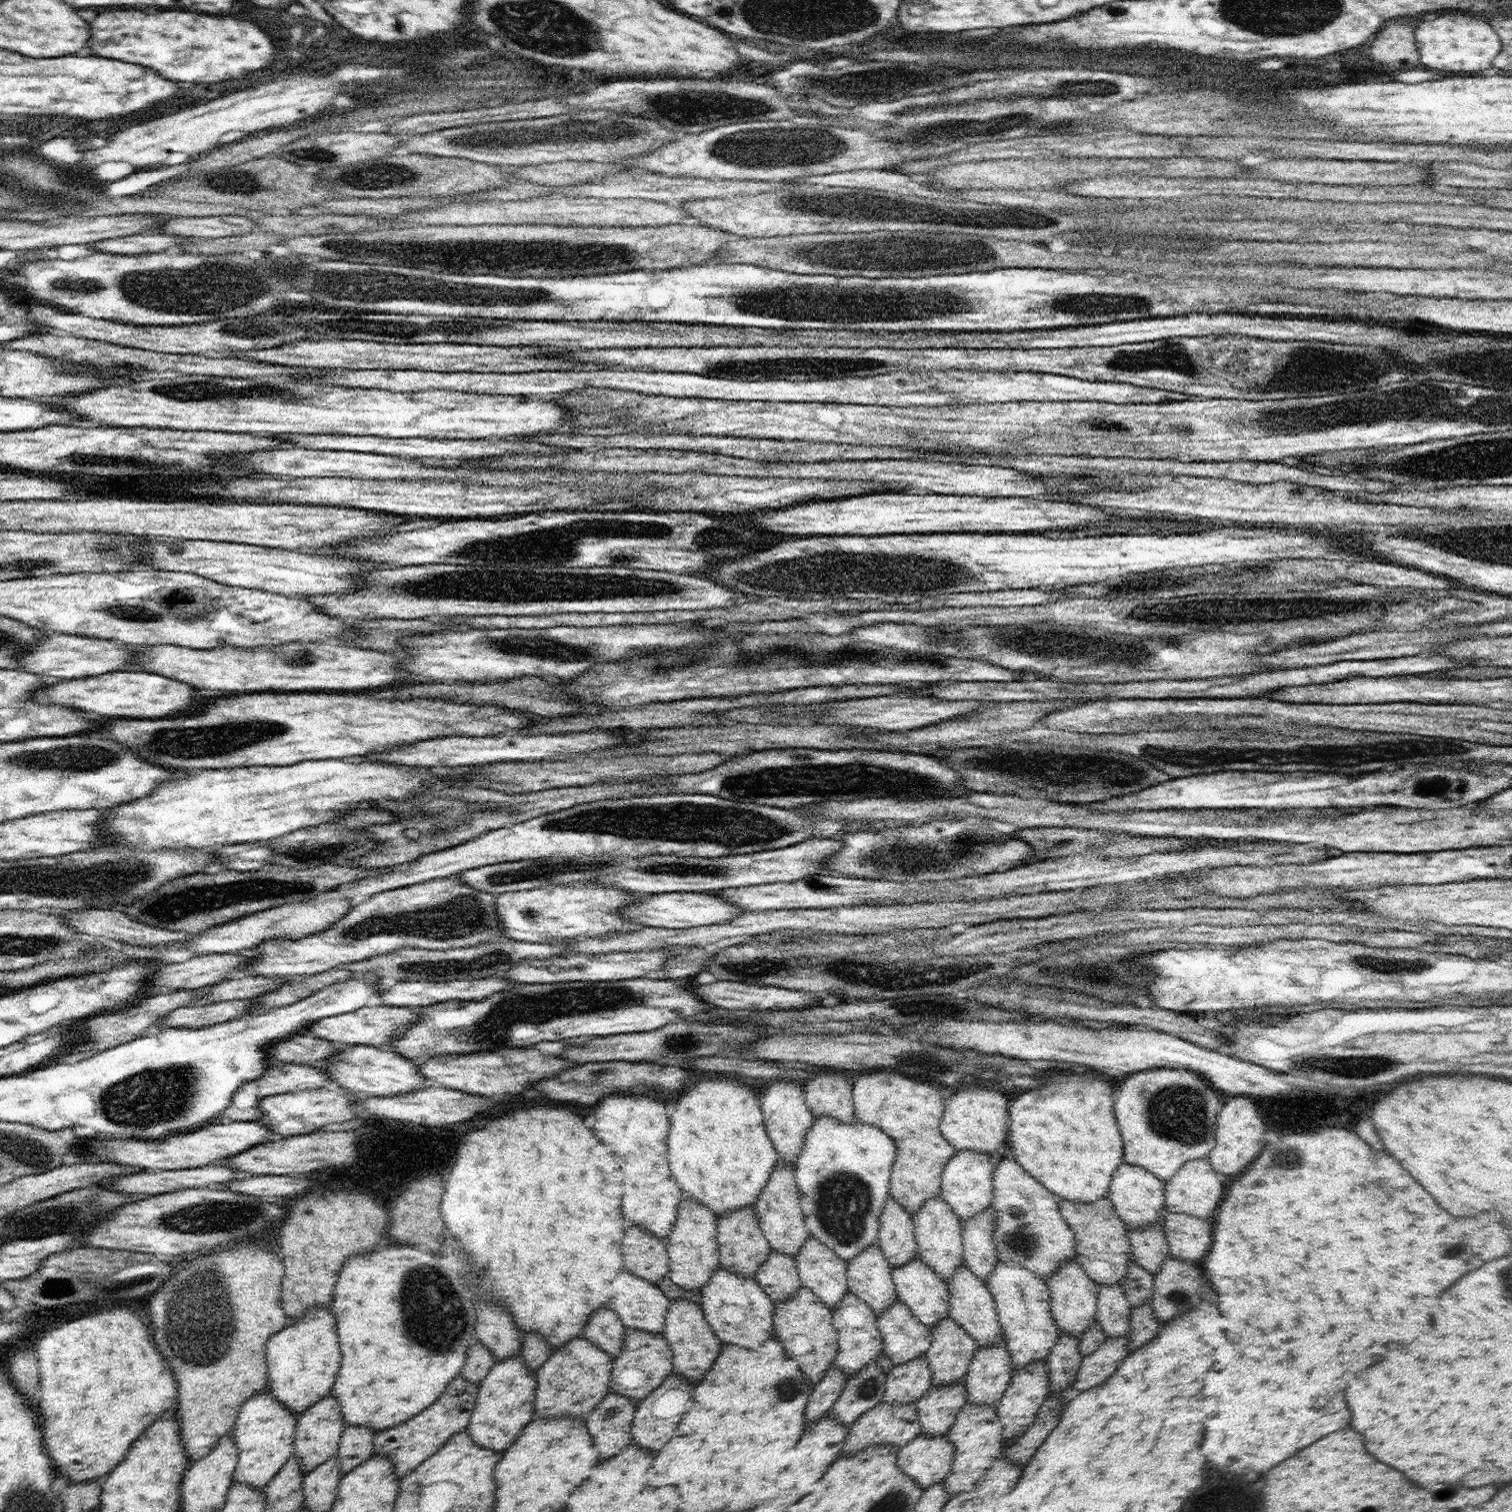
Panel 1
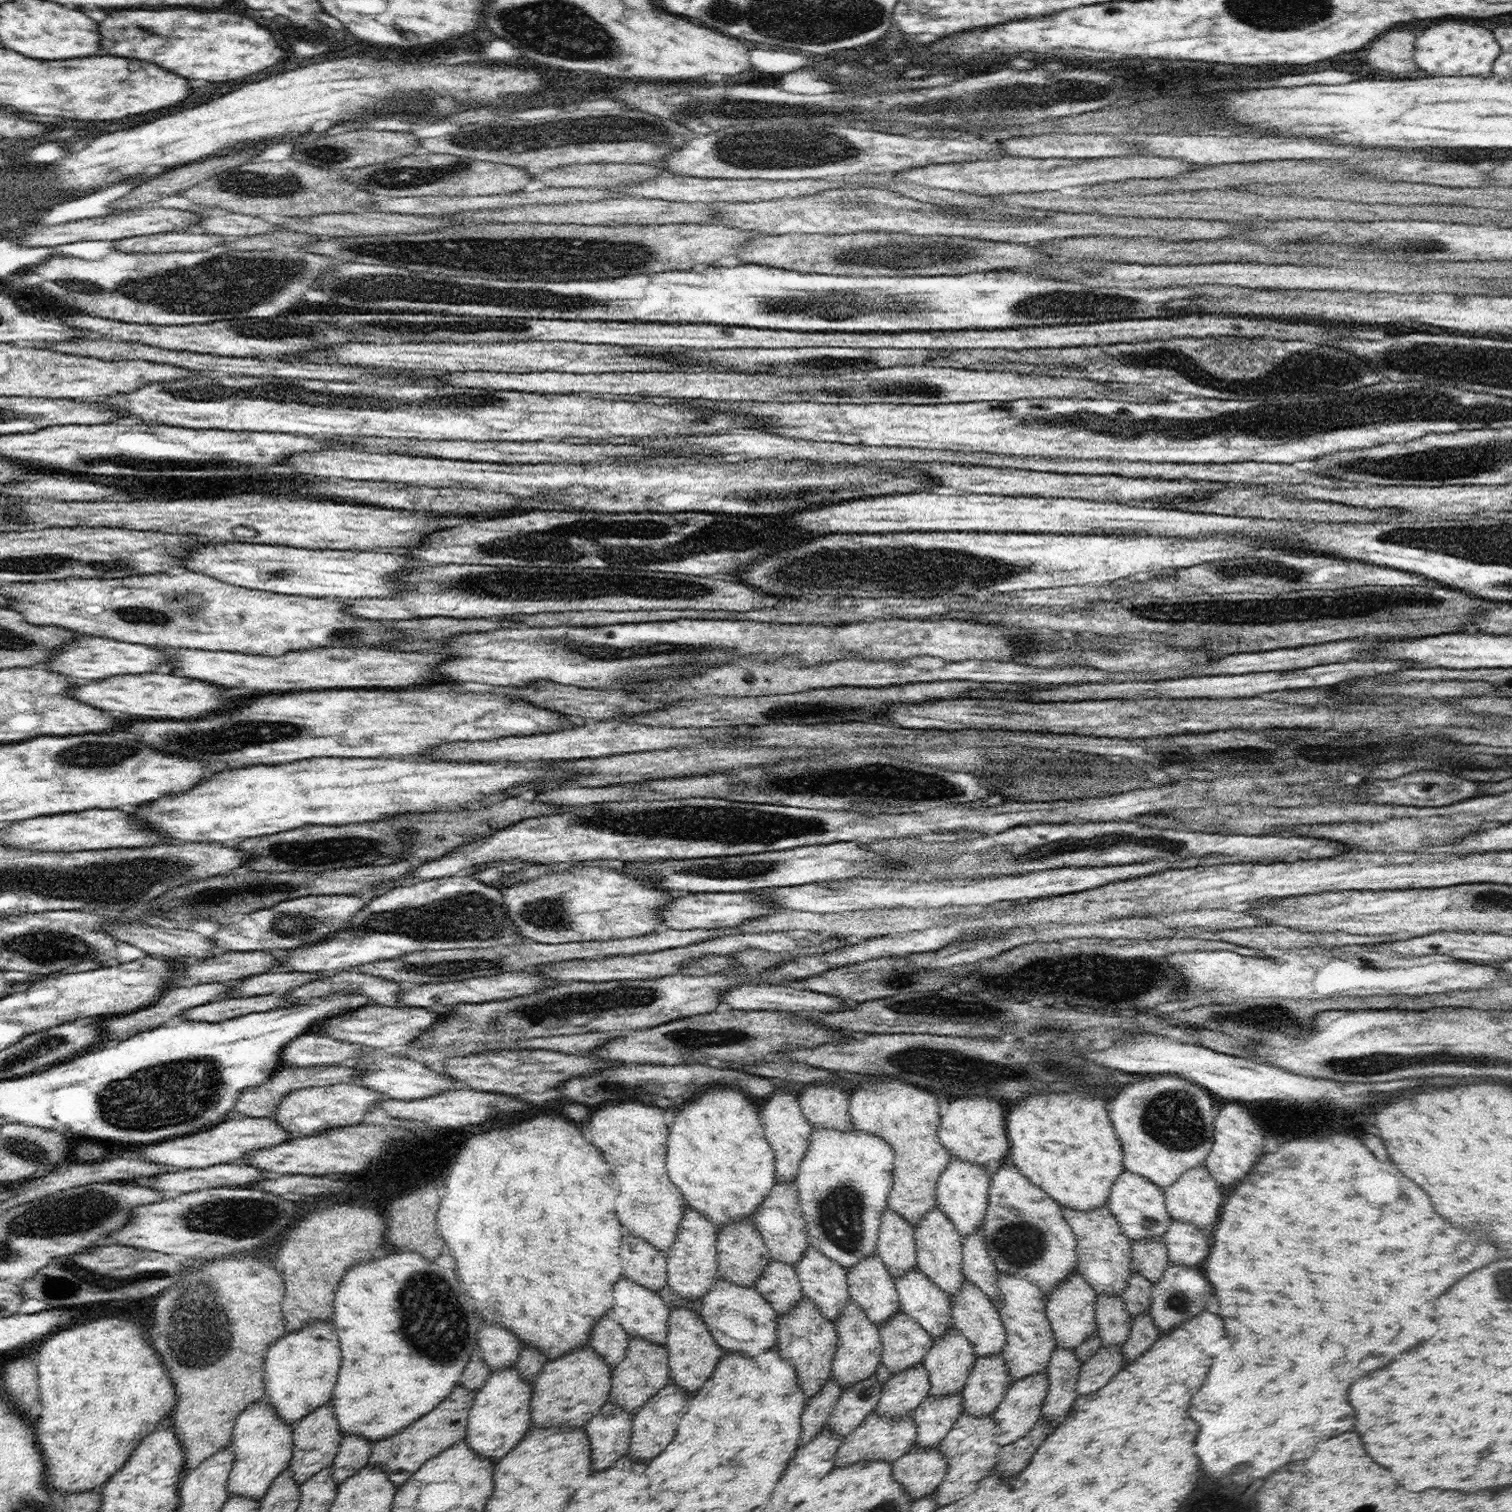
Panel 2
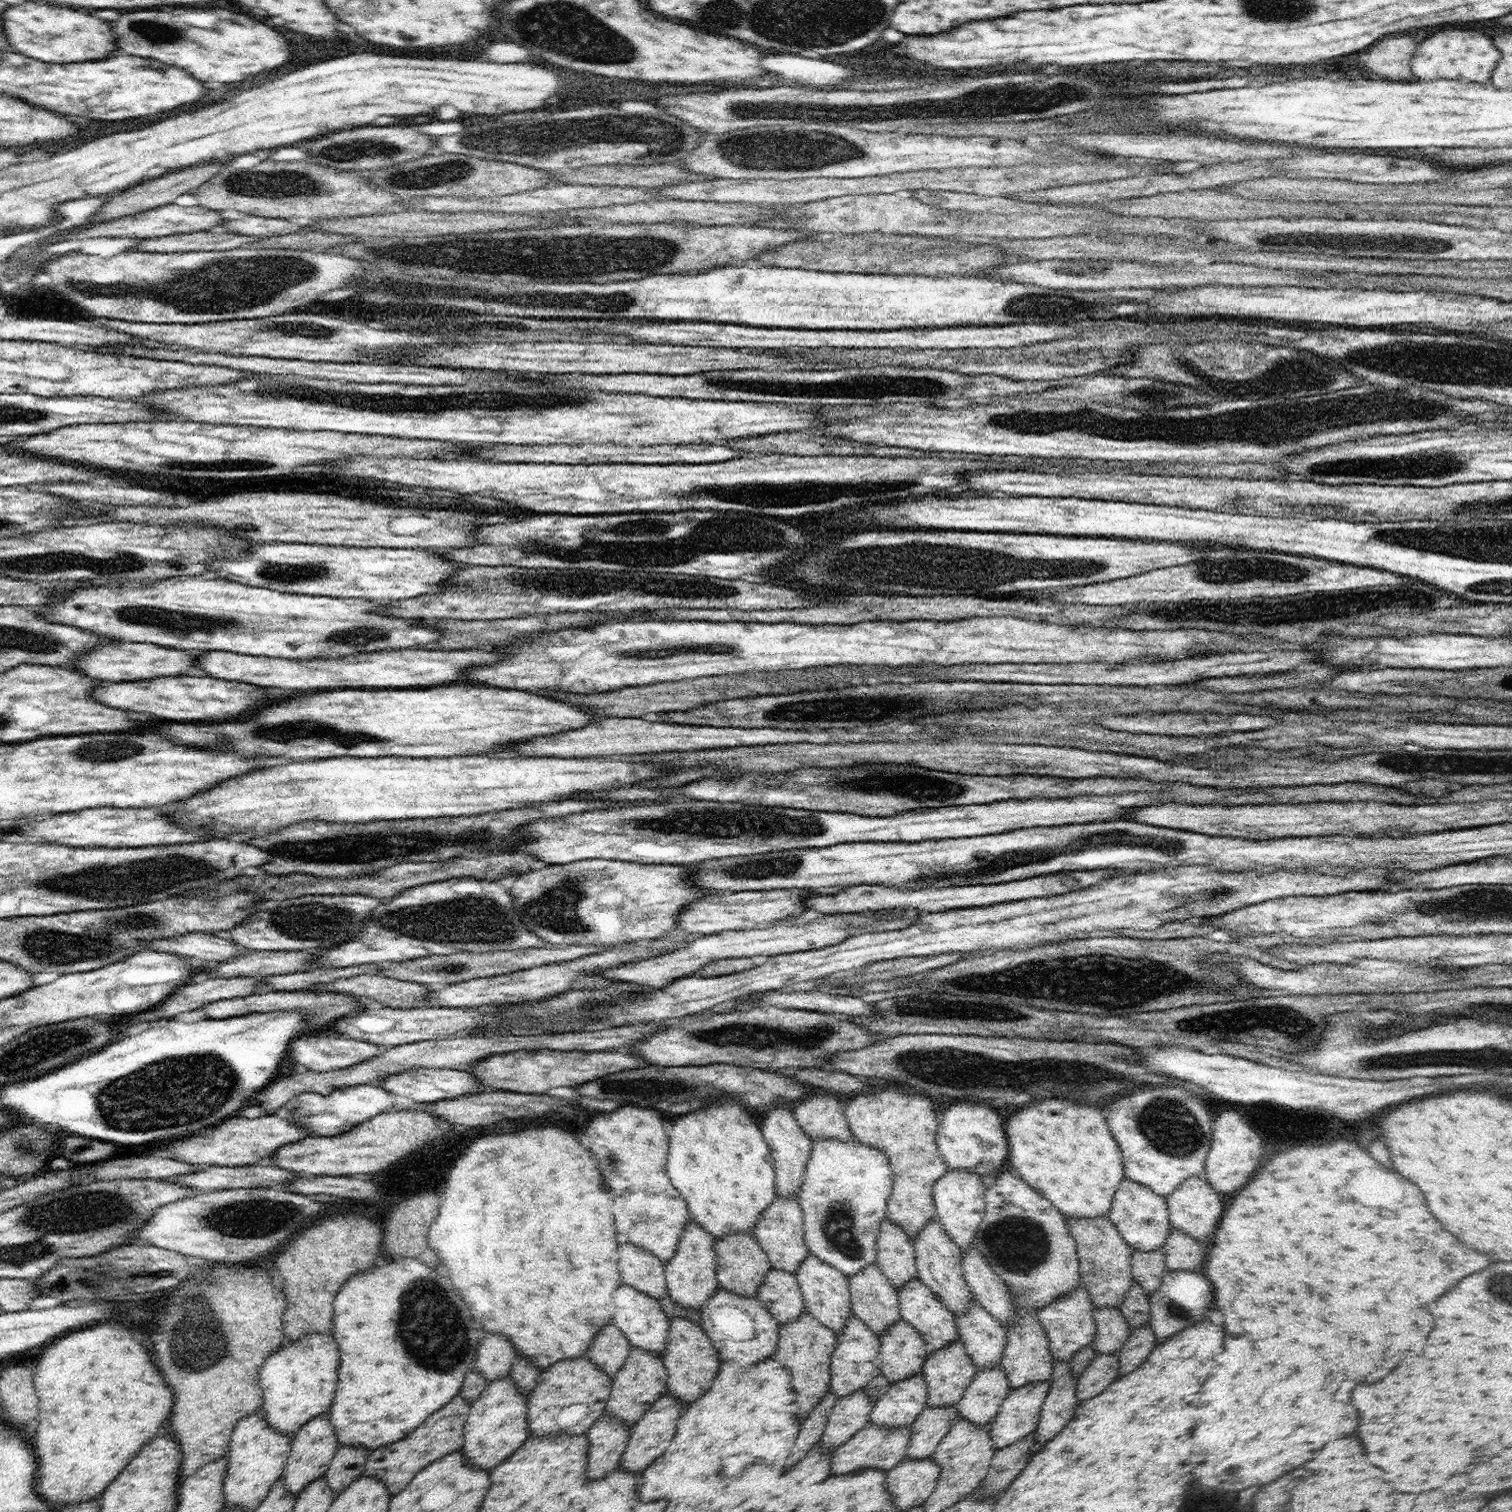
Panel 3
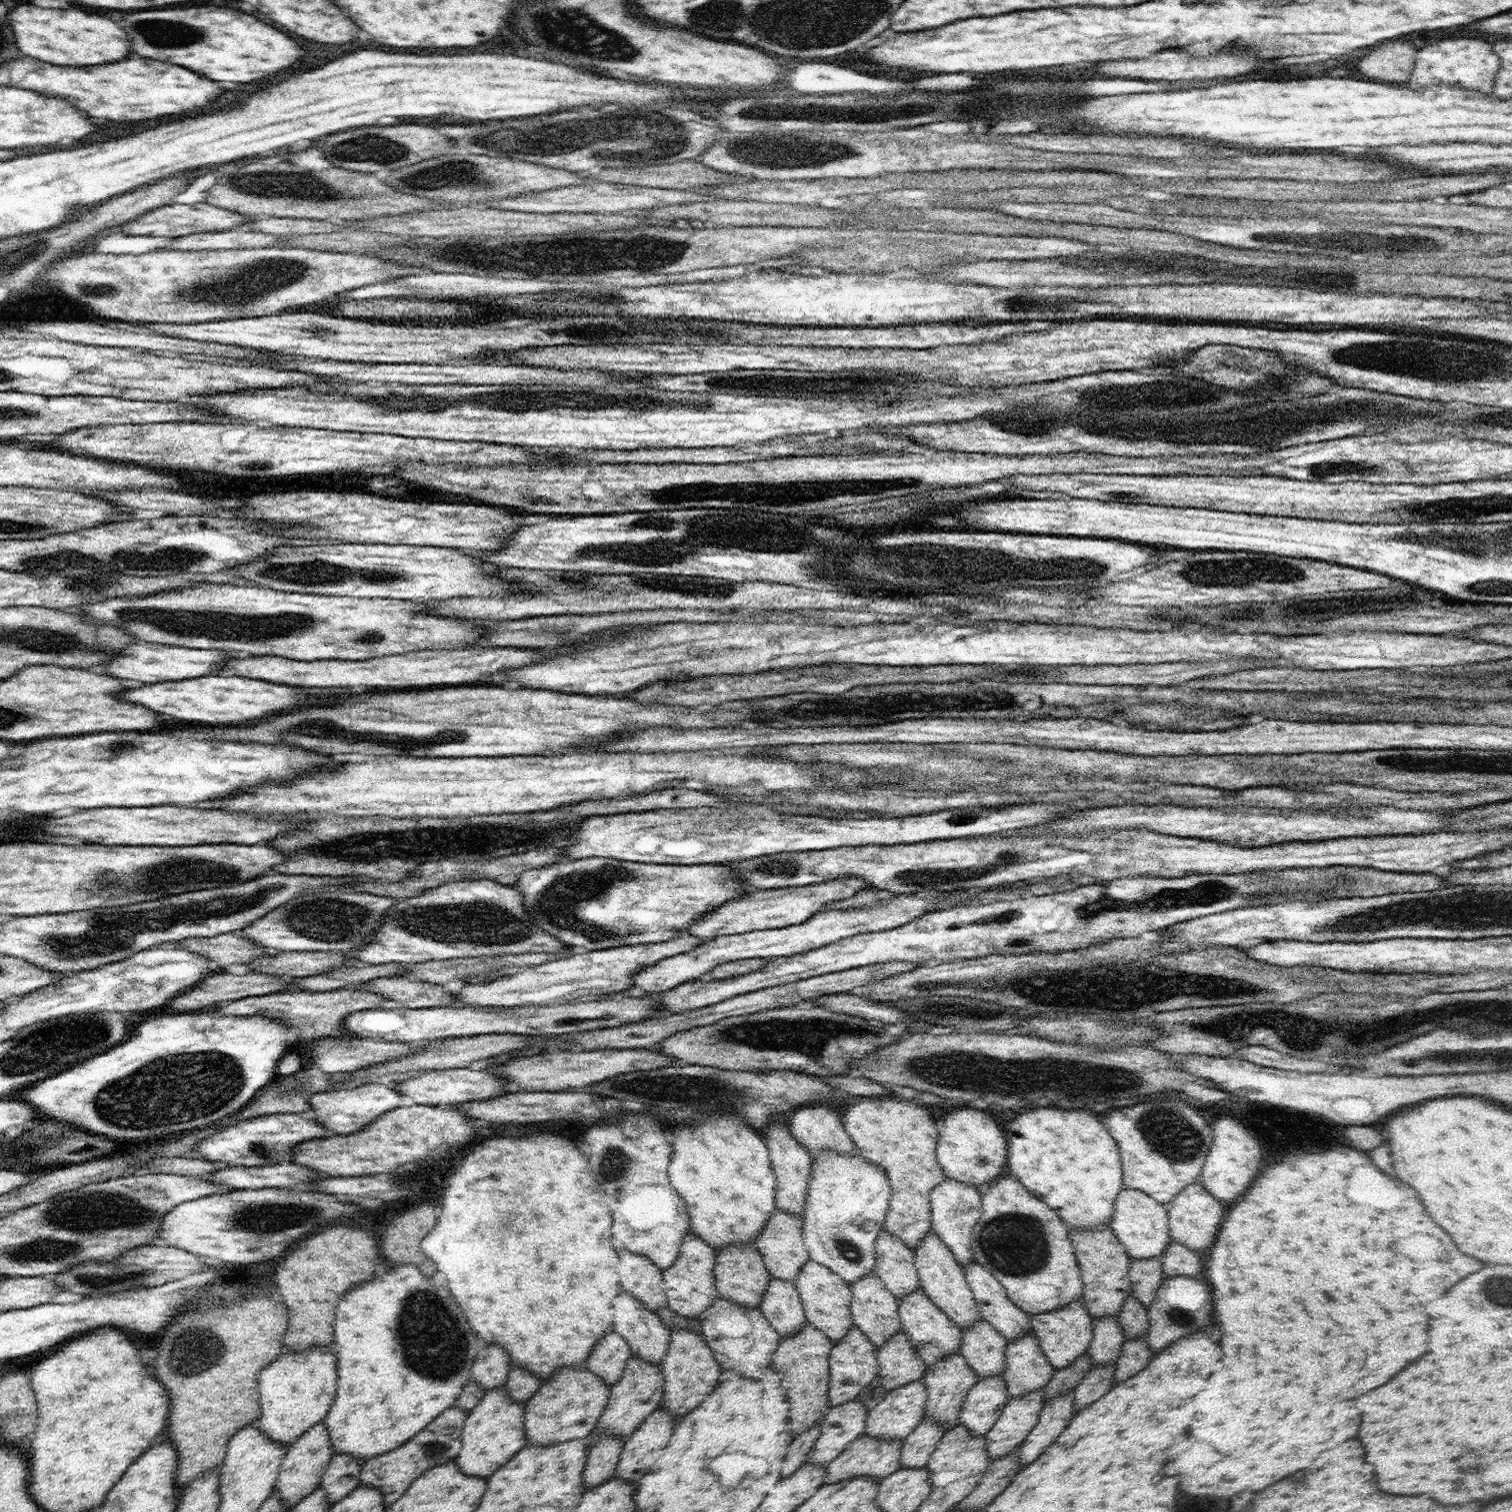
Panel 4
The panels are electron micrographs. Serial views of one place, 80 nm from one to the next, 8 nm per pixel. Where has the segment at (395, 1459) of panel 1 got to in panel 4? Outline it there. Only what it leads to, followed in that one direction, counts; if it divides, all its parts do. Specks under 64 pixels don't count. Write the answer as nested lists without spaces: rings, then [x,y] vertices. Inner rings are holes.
[[[456,1404],[448,1407],[401,1447],[366,1460],[362,1465],[362,1472],[359,1478],[361,1480],[360,1484],[378,1488],[388,1508],[408,1490],[412,1482],[423,1472],[454,1460],[463,1447],[463,1426],[468,1415],[469,1412],[467,1410]]]

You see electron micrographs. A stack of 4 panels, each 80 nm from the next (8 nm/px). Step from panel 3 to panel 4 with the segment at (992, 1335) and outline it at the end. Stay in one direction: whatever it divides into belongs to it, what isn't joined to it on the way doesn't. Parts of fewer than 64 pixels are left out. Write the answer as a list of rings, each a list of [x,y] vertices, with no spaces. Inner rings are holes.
[[[978,1319],[972,1328],[963,1330],[959,1352],[978,1375],[979,1380],[1004,1372],[1007,1347],[1003,1336],[986,1319]]]

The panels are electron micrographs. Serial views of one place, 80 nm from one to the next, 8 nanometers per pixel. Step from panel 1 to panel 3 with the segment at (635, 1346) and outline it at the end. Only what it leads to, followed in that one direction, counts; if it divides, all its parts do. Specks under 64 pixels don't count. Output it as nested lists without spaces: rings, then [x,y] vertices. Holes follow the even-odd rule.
[[[631,1347],[626,1362],[611,1379],[611,1393],[605,1412],[622,1419],[631,1427],[667,1391],[667,1380],[663,1355]]]

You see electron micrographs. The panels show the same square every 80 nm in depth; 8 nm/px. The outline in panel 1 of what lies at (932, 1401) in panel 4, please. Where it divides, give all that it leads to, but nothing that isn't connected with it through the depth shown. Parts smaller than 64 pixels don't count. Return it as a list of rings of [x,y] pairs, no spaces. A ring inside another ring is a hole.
[[[945,1316],[932,1328],[930,1348],[925,1352],[932,1369],[932,1384],[941,1387],[964,1383],[972,1356],[979,1344],[950,1316]]]

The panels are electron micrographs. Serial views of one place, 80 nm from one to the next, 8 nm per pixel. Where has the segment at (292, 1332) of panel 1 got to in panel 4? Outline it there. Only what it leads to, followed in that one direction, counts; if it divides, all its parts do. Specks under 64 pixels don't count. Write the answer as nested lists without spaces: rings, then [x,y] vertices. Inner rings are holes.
[[[330,1346],[324,1348],[310,1348],[308,1352],[285,1353],[274,1364],[268,1364],[264,1372],[260,1372],[258,1380],[259,1401],[261,1413],[256,1420],[260,1430],[270,1439],[281,1445],[290,1446],[296,1439],[304,1434],[310,1427],[323,1421],[334,1402],[336,1396],[336,1356],[330,1352]]]

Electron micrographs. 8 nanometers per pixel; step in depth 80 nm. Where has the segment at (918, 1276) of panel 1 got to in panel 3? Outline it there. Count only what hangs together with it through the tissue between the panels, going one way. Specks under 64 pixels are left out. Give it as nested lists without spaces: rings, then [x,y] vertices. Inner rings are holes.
[[[918,1276],[909,1280],[899,1290],[899,1311],[901,1318],[912,1323],[916,1331],[921,1334],[925,1342],[927,1356],[959,1338],[955,1314],[950,1312],[948,1307],[945,1307],[940,1297],[936,1296],[936,1293],[932,1292],[932,1289],[928,1288]]]

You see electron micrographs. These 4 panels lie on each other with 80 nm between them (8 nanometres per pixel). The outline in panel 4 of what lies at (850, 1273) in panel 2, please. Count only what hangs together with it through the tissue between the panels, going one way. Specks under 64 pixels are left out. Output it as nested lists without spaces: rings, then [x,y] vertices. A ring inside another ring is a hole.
[[[872,1272],[865,1274],[857,1283],[849,1285],[851,1288],[851,1315],[853,1326],[864,1332],[867,1339],[880,1348],[896,1332],[901,1331],[901,1320],[899,1319],[899,1301],[880,1280],[880,1277]]]

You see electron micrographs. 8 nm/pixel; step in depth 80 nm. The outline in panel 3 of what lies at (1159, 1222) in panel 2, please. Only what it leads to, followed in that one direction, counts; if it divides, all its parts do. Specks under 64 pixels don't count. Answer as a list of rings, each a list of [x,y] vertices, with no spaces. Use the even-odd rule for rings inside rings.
[[[1126,1177],[1120,1181],[1108,1215],[1134,1251],[1148,1252],[1164,1246],[1172,1226],[1169,1221],[1167,1200],[1151,1188],[1138,1183]]]

